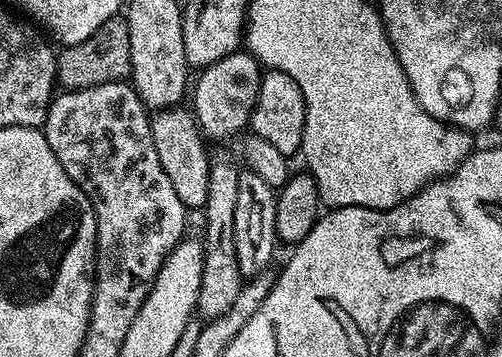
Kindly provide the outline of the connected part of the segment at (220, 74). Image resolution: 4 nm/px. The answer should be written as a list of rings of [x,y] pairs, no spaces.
[[[236,50],[202,69],[196,76],[199,77],[196,80],[194,77],[193,80],[193,115],[199,124],[200,132],[208,141],[227,140],[235,135],[238,137],[250,125],[251,111],[255,109],[257,102],[261,79],[259,61],[246,50]]]

